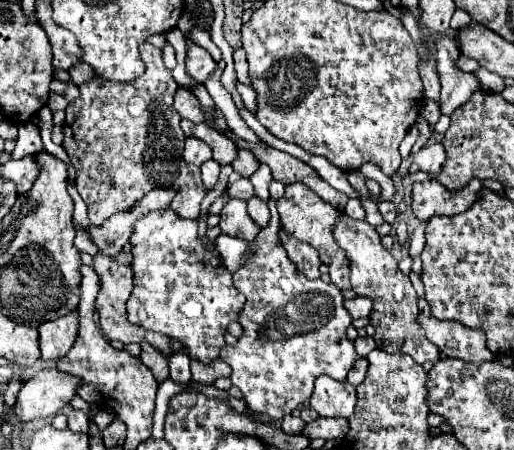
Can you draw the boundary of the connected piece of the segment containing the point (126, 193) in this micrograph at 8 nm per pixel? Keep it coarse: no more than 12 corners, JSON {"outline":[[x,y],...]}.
{"outline":[[142,43],[144,75],[94,77],[62,147],[100,227],[152,189],[198,219],[178,83]]}

